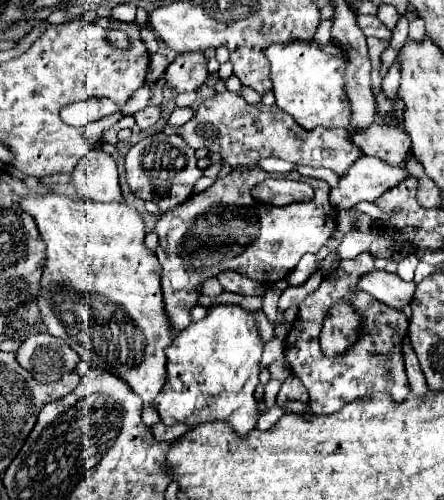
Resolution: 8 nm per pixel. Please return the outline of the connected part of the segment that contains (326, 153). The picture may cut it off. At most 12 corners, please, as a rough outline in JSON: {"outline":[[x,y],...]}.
{"outline":[[238,92],[164,126],[234,166],[262,158],[344,176],[364,156],[346,128],[304,130]]}

